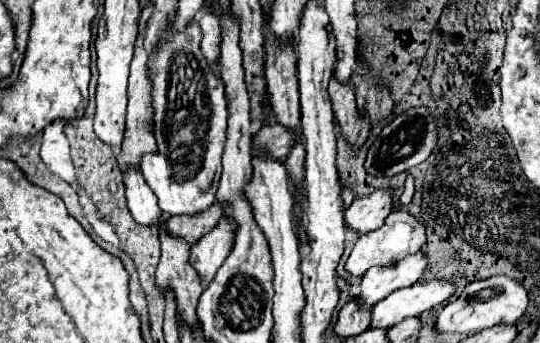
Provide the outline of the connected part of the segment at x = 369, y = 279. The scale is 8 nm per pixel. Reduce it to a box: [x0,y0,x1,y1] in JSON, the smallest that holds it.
[358,253,428,307]

